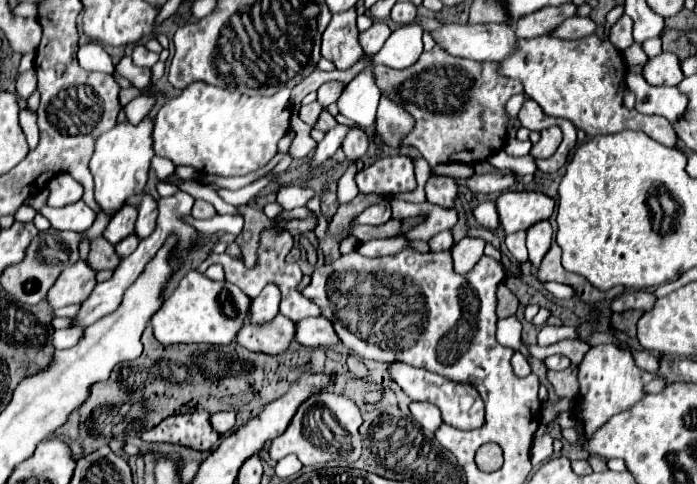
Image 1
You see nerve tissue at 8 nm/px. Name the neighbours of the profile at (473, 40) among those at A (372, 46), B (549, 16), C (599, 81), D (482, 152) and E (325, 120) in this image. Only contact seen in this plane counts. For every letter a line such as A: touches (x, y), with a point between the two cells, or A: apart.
A: apart
B: touches (516, 32)
C: touches (513, 53)
D: touches (465, 57)
E: apart

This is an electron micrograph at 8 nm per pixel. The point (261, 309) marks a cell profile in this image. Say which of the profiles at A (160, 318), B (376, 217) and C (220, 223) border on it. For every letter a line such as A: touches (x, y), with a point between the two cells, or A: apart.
A: touches (248, 310)
B: apart
C: apart

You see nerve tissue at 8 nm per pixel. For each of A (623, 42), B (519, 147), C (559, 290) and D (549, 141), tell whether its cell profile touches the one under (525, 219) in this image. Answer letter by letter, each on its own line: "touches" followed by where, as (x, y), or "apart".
A: apart
B: apart
C: apart
D: apart

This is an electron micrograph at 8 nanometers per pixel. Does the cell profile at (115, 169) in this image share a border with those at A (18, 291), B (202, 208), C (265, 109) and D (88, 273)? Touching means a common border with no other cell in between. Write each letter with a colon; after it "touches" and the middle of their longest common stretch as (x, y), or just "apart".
A: touches (105, 213)
B: apart
C: touches (152, 138)
D: apart

